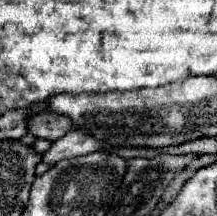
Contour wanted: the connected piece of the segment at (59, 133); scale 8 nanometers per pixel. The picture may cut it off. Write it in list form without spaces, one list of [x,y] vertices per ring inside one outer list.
[[[41,112],[35,114],[35,118],[29,118],[29,132],[35,134],[37,138],[45,140],[59,140],[63,138],[69,130],[73,130],[73,122],[65,118],[65,114],[55,114],[55,112]]]

